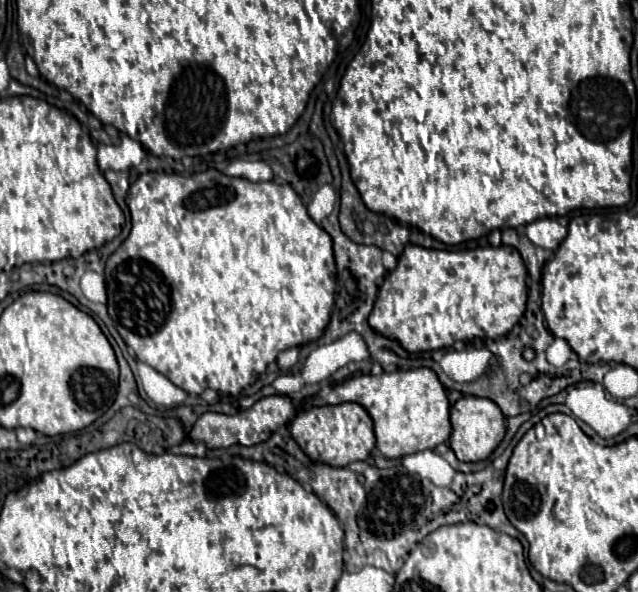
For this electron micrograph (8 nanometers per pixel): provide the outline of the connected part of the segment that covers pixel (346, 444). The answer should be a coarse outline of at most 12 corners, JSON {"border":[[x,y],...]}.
{"border":[[359,403],[299,409],[289,425],[319,463],[345,467],[375,447]]}

